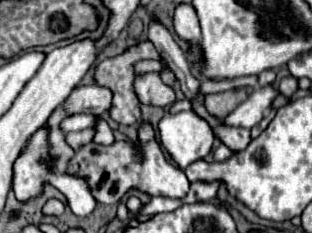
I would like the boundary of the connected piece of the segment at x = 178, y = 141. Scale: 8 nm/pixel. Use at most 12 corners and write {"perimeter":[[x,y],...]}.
{"perimeter":[[191,109],[159,121],[163,147],[181,169],[215,141]]}

